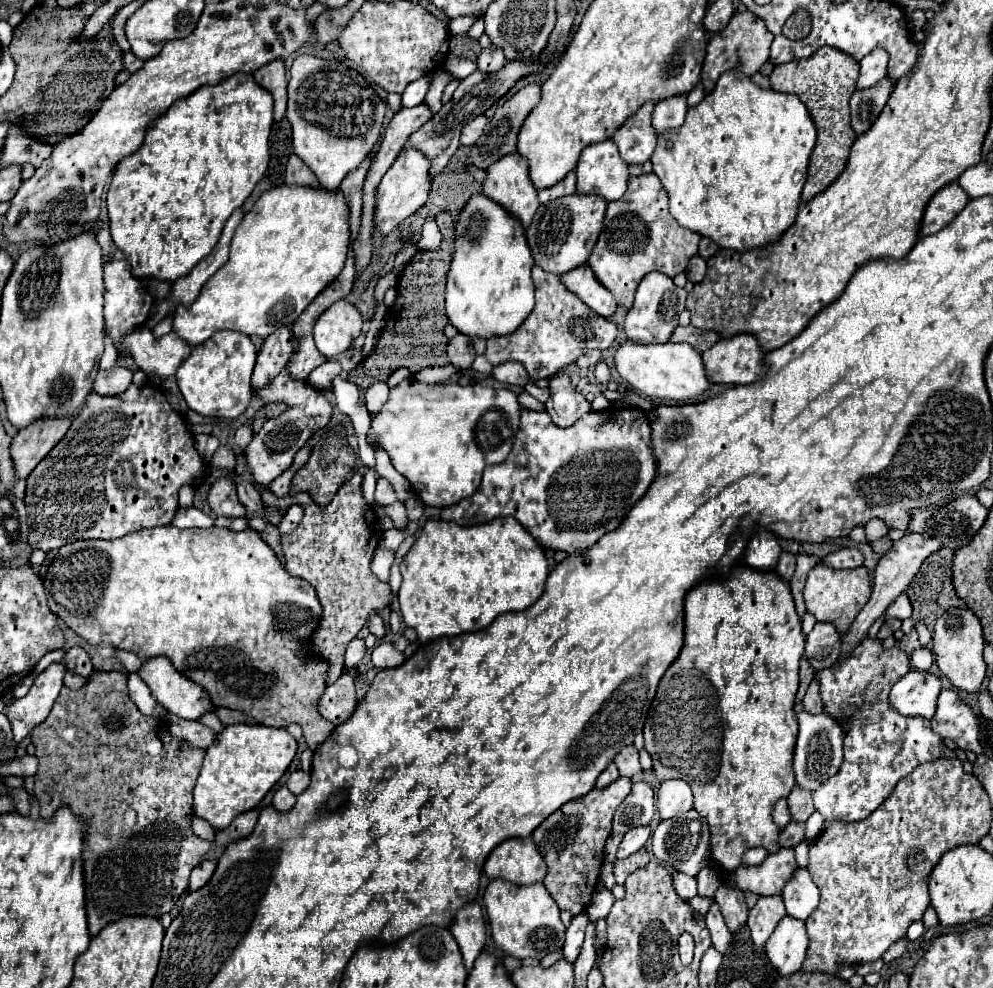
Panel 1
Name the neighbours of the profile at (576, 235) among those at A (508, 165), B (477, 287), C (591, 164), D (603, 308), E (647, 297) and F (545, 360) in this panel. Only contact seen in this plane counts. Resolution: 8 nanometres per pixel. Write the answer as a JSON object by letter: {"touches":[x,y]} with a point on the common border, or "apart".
{"A":{"touches":[532,217]},"B":{"touches":[528,247]},"C":{"touches":[593,194]},"D":{"touches":[573,269]},"E":"apart","F":{"touches":[546,271]}}

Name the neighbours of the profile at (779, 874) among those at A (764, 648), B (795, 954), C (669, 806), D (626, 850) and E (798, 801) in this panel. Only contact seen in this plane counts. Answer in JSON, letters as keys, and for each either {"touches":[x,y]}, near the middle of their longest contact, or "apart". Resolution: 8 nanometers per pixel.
{"A":{"touches":[733,871]},"B":"apart","C":"apart","D":"apart","E":"apart"}

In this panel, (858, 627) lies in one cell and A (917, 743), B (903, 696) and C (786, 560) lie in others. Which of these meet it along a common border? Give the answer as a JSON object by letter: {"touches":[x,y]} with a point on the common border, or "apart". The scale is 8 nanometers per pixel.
{"A":{"touches":[859,642]},"B":"apart","C":"apart"}

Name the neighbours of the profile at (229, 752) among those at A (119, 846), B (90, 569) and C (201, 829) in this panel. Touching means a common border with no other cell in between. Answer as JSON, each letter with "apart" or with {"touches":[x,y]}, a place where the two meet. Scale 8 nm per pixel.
{"A":{"touches":[195,783]},"B":{"touches":[271,727]},"C":{"touches":[206,821]}}

